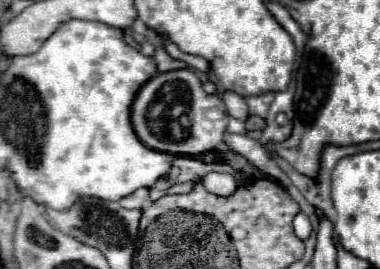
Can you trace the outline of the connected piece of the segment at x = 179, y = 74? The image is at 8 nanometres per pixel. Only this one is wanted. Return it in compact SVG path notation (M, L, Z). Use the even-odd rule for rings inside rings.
M182 68L150 78L132 102L132 126L136 136L152 150L176 156L200 156L220 150L228 128L228 114L218 94L206 94L194 70Z

